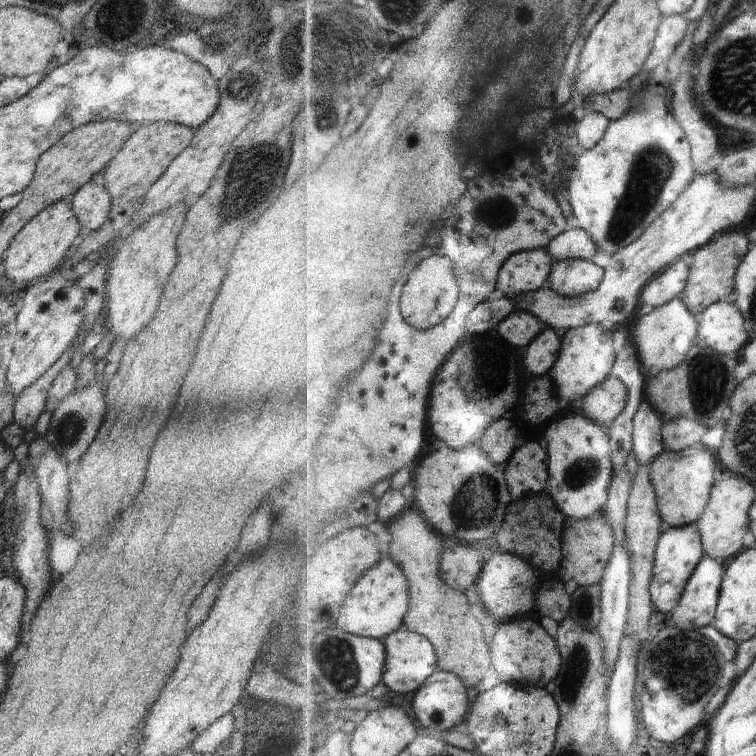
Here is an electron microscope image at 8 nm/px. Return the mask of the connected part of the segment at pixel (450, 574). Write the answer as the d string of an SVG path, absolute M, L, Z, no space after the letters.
M448 540L448 548L444 554L444 580L466 592L482 572L482 558L476 548L456 544L456 540Z

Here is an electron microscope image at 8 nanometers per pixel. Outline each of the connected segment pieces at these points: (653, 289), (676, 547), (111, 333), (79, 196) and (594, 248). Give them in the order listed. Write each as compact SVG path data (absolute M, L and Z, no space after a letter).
M691 259L673 264L662 276L657 276L644 289L642 303L646 306L663 307L674 299L682 298L692 276Z
M688 524L680 528L666 527L662 533L657 548L651 593L656 610L664 614L673 614L680 606L691 576L694 576L699 564L706 557L704 542L702 542L702 536L698 534L698 528L696 524Z
M180 202L172 208L166 208L154 214L144 224L138 224L133 231L127 231L125 237L119 236L112 244L116 252L111 256L107 273L107 296L104 316L110 343L118 340L134 340L134 336L150 324L156 314L162 288L176 266L177 238L184 226L187 212L190 210L186 202Z
M90 180L73 194L71 202L76 220L82 226L82 232L98 230L111 210L111 196L102 184Z
M577 227L566 231L552 240L548 248L555 260L592 260L600 250L594 236L584 228Z

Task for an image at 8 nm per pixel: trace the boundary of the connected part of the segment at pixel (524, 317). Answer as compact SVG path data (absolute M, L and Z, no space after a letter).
M514 311L498 328L498 335L520 349L529 347L548 326L532 312Z

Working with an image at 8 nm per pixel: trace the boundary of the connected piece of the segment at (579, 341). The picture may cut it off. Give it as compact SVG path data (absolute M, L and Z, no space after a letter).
M592 323L570 329L563 338L563 351L553 368L555 382L560 386L558 392L562 392L562 396L568 400L584 399L612 376L616 361L615 332L609 326Z

